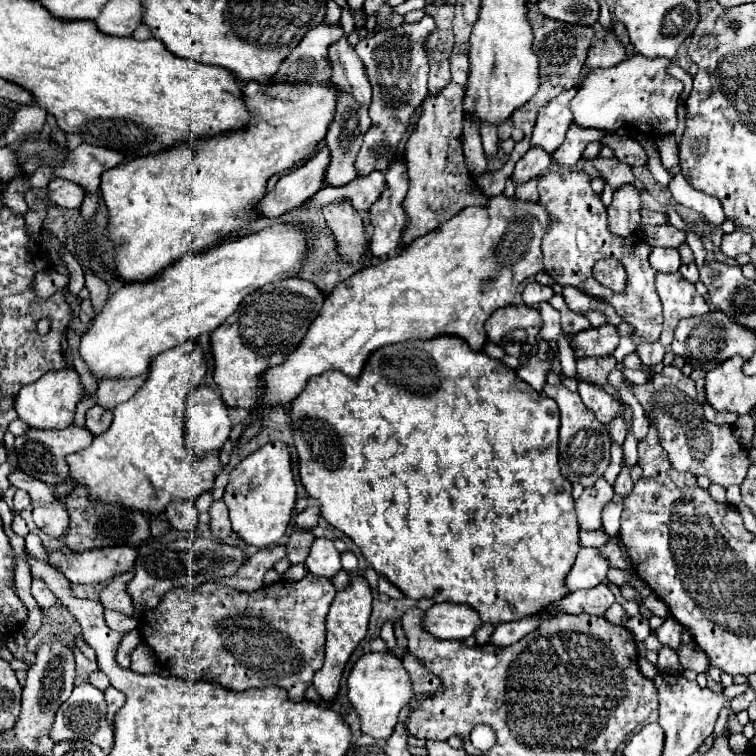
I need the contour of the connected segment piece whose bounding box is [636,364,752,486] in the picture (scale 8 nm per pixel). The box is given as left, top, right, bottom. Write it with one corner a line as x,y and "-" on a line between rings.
668,364
668,366
662,368
662,372
658,372
654,376
652,384
648,384
648,400
640,400
640,396
636,396
636,398
644,406
646,416
656,422
658,434
660,434
660,442
662,442
664,450
668,452
674,468
678,468
682,472
692,472
696,476
708,476
712,484
720,484
720,486
732,486
732,484
740,486
744,482
744,478
748,474
748,468
752,466
752,460
748,458
746,448
742,448
742,444
736,440
734,430
730,426
710,424
702,416
702,406
700,406
698,396
696,396
696,384
678,366

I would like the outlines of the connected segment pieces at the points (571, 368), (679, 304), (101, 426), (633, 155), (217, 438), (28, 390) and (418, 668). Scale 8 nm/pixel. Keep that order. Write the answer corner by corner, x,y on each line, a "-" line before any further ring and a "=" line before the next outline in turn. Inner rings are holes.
564,334
557,341
562,371
566,377
576,378
576,357
=
658,272
656,290
664,306
664,330
660,342
668,348
678,322
688,316
704,316
710,310
710,306
704,300
704,296
698,294
694,284
684,280
680,272
674,274
=
92,406
88,412
86,412
86,428
92,432
92,434
102,434
110,428
110,422
112,422
112,412
110,410
104,410
100,406
=
608,132
604,136
602,144
608,144
612,148
612,152
616,154
616,158
626,162
626,164
630,164
632,168
646,166
646,152
644,152
644,148
636,140
=
198,386
186,400
186,446
196,458
224,448
232,422
222,398
208,386
=
66,368
60,372
46,372
40,380
36,380
30,386
24,386
18,392
14,400
14,408
18,412
18,418
24,420
30,428
40,428
40,430
68,428
74,422
74,410
76,410
76,404
82,400
82,394
84,394
84,388
74,370
=
406,652
402,660
404,660
404,668
412,676
412,685
416,694
435,692
442,688
440,678
434,676
430,670
426,670
424,664
416,656
412,656
410,652

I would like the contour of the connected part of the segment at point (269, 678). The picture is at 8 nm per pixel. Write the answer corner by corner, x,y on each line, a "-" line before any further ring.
306,574
298,582
274,582
260,592
238,592
230,586
214,582
202,584
200,592
174,588
164,594
160,604
148,610
148,624
140,624
142,640
154,650
158,664
173,676
192,682
210,680
232,690
248,690
262,686
282,686
294,702
304,700
312,676
324,664
326,614
336,596
336,588
328,578

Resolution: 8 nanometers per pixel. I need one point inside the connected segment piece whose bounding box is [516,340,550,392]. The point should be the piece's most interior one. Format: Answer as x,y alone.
534,372

